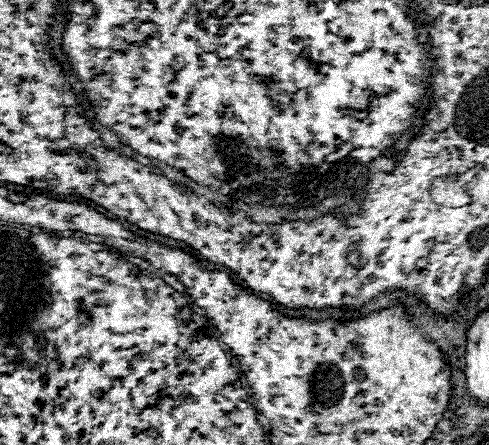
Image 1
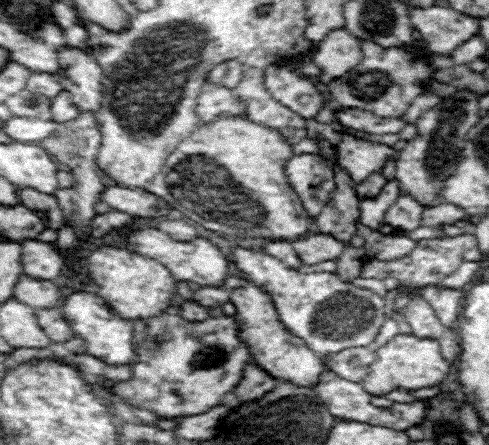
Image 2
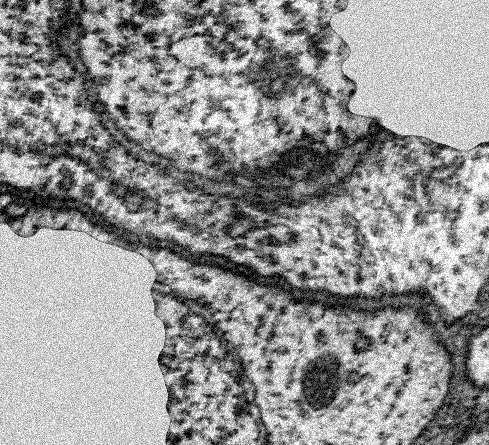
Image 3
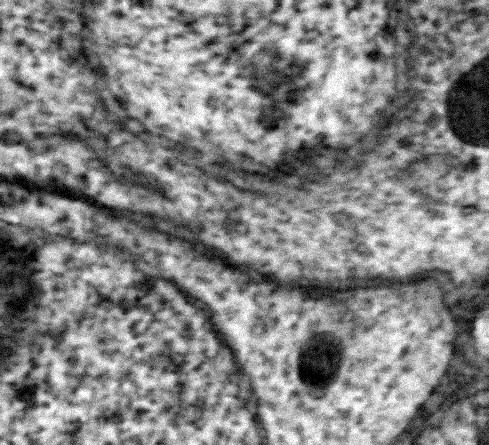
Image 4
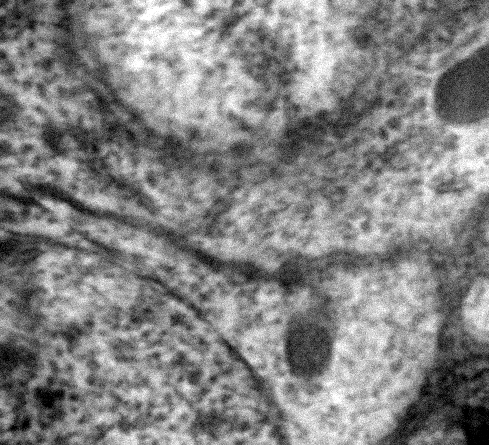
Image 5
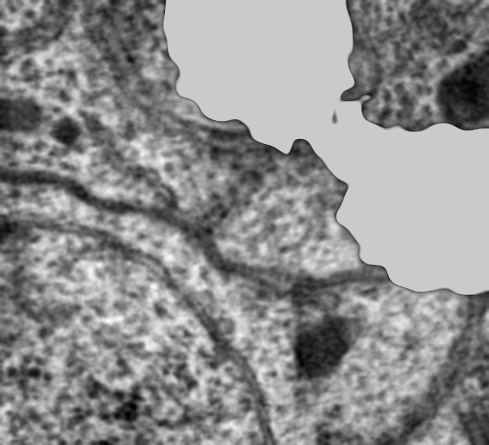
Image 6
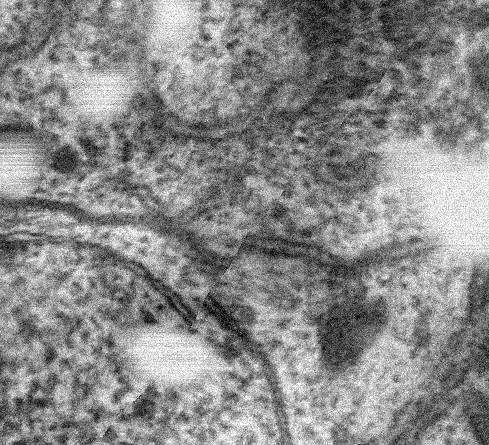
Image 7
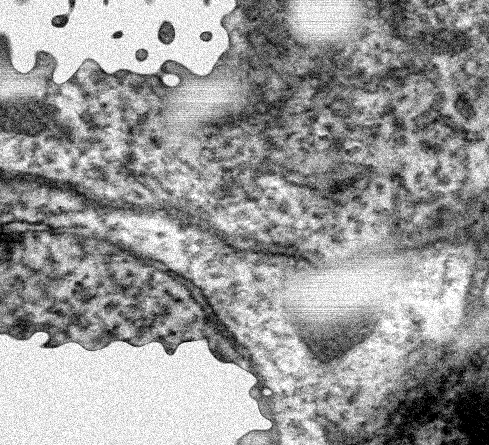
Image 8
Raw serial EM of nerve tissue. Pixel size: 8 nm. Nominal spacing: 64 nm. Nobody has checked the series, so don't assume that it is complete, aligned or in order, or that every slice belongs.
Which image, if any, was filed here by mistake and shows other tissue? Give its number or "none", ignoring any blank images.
2

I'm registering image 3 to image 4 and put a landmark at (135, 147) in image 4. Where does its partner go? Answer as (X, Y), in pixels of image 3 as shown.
(136, 156)

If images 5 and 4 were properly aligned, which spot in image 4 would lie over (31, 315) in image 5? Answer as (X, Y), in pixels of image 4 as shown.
(25, 317)

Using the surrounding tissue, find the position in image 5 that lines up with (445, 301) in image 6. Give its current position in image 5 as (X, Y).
(423, 283)

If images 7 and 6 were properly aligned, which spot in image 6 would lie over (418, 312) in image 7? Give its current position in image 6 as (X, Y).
(411, 319)

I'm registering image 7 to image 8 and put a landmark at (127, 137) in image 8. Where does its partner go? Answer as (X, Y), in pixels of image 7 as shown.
(124, 154)

